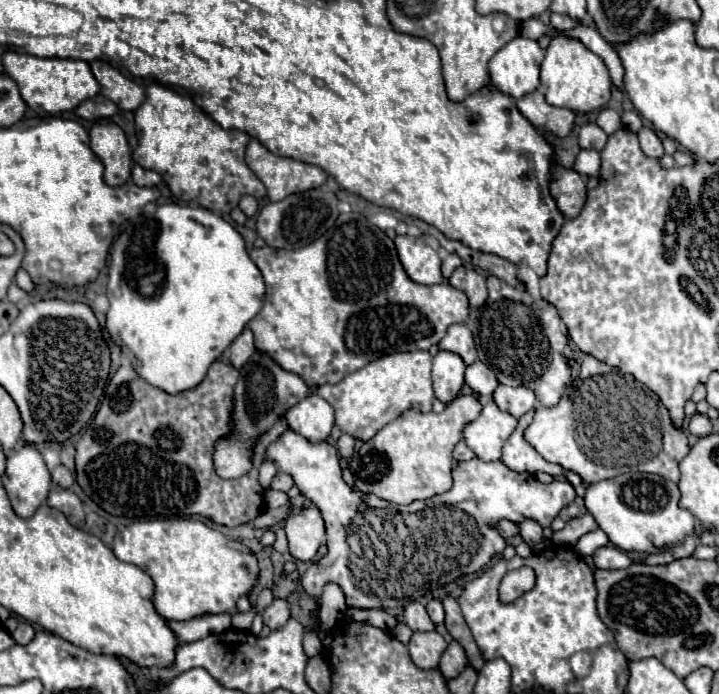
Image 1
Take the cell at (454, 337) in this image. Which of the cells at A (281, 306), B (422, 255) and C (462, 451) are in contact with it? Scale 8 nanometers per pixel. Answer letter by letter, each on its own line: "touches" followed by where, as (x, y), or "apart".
A: touches (448, 327)
B: apart
C: apart

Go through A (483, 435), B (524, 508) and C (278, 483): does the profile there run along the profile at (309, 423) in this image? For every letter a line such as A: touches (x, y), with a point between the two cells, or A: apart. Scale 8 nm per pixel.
A: apart
B: touches (304, 435)
C: apart

